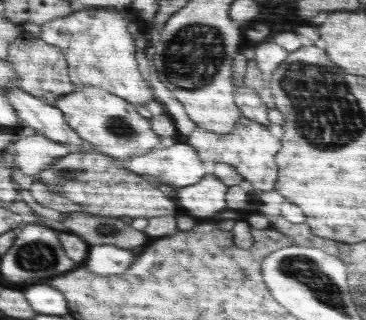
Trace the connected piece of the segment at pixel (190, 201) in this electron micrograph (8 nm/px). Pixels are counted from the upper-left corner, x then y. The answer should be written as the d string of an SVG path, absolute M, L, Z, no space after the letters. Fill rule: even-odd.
M204 175L195 185L179 189L179 205L193 217L211 217L225 209L227 185L214 175Z

